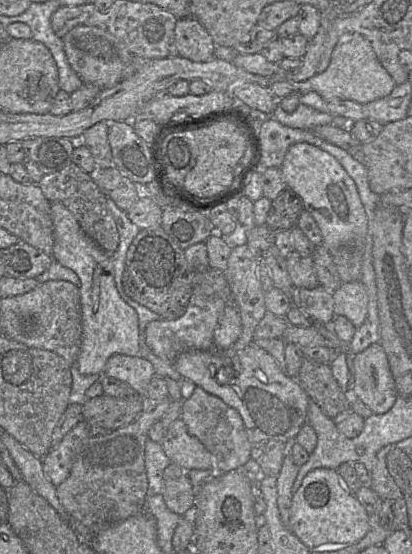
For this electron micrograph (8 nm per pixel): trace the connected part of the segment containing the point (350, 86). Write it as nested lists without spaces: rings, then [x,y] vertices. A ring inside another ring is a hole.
[[[347,33],[339,38],[332,51],[329,66],[324,72],[316,73],[303,82],[276,82],[269,89],[277,99],[316,92],[326,101],[340,98],[366,104],[386,97],[395,85],[392,76],[379,62],[370,42],[359,33]]]

